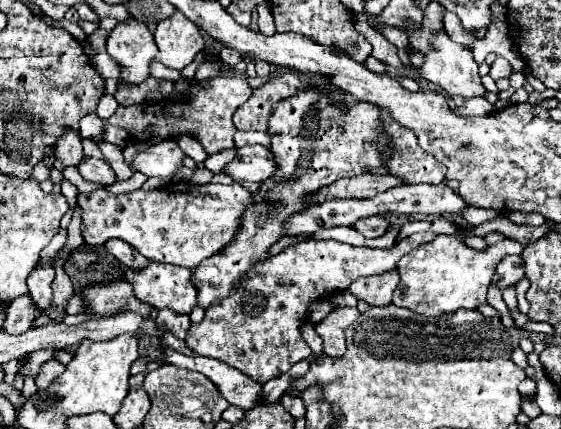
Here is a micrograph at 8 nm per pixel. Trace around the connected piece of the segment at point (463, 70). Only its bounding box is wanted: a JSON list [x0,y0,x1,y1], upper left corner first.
[422,32,486,98]

